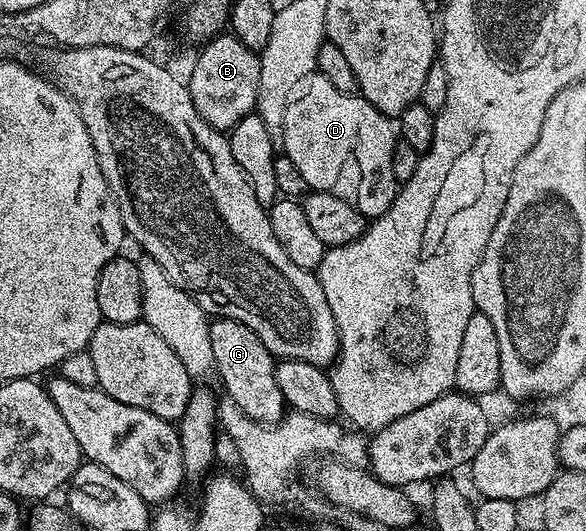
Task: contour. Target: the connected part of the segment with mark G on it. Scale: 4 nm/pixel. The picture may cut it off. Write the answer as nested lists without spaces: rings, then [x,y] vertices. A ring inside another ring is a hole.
[[[220,316],[210,320],[210,341],[212,342],[213,371],[218,372],[222,384],[226,387],[225,395],[248,418],[261,424],[276,424],[287,411],[284,394],[280,394],[280,386],[276,386],[276,357],[256,338],[256,334],[244,322],[233,320],[227,316]]]

